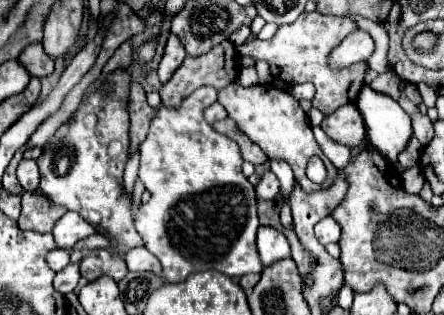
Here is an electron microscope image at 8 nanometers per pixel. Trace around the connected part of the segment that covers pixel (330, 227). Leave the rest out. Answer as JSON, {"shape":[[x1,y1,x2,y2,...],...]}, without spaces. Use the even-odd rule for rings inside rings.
{"shape":[[324,217,322,221,318,221,314,231,316,231,316,239,322,245,328,245,328,243,340,239,340,225,332,217]]}

